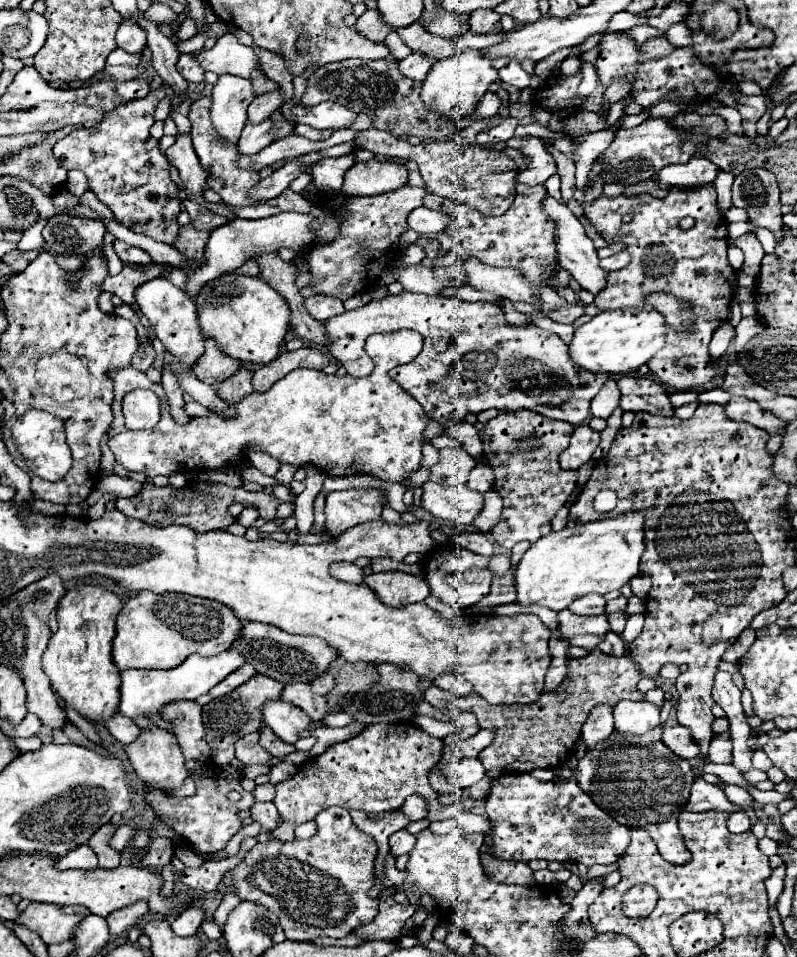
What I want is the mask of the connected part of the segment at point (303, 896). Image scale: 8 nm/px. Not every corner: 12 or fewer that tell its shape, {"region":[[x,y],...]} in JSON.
{"region":[[347,809],[231,871],[291,941],[377,915],[377,843]]}

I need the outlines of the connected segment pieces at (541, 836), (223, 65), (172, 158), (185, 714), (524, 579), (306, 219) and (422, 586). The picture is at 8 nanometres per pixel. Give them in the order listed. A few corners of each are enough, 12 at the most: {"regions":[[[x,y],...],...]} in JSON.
{"regions":[[[575,777],[491,781],[497,859],[609,865],[631,829]],[[233,33],[197,51],[205,71],[251,79],[261,69],[253,47]],[[177,133],[165,151],[193,195],[207,189],[189,133]],[[177,701],[161,717],[187,759],[209,761],[201,707]],[[643,515],[563,529],[515,567],[515,603],[567,609],[639,573]],[[309,213],[235,219],[211,231],[187,293],[261,251],[307,247]],[[403,571],[371,573],[363,583],[391,607],[423,601],[423,577]]]}

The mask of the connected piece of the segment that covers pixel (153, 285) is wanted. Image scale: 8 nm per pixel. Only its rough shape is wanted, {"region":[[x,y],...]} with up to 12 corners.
{"region":[[169,279],[145,281],[135,303],[171,355],[205,351],[195,301]]}

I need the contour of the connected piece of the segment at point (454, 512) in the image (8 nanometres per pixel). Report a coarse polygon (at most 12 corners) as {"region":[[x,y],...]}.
{"region":[[425,481],[421,505],[439,519],[469,525],[483,495]]}

